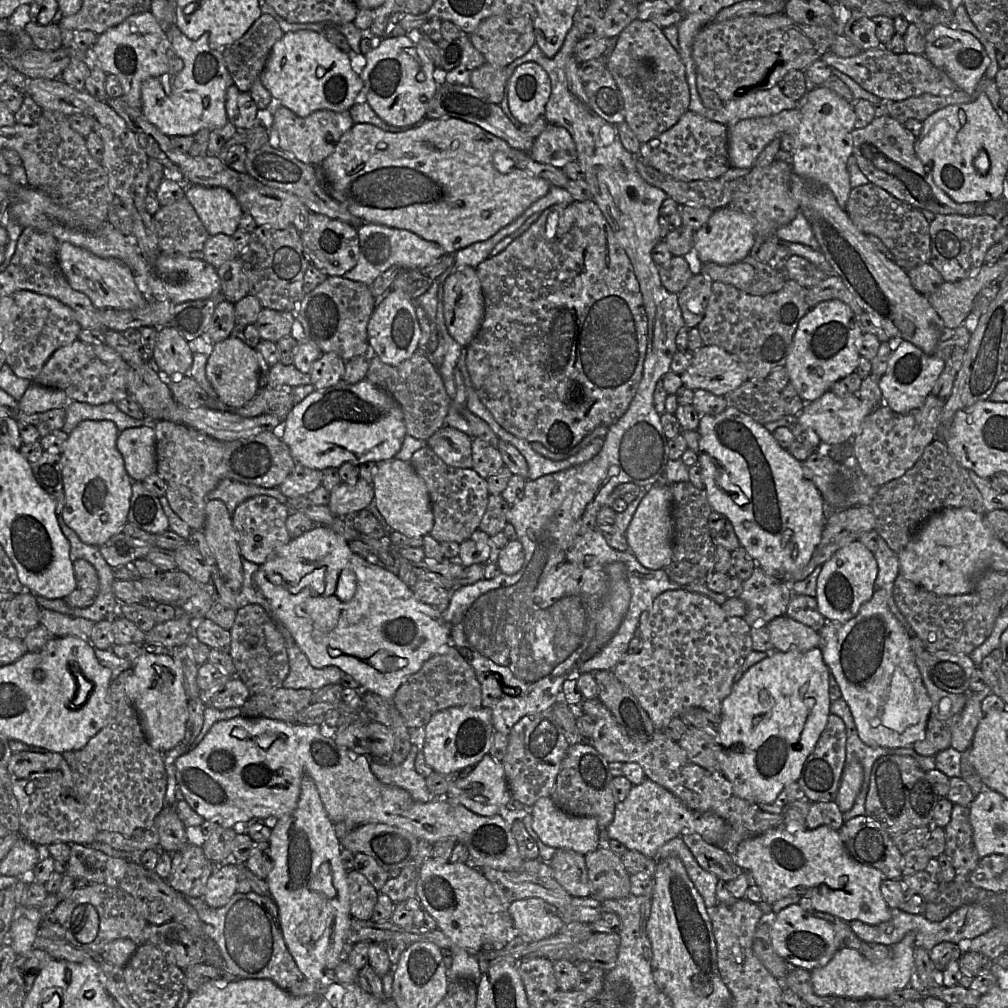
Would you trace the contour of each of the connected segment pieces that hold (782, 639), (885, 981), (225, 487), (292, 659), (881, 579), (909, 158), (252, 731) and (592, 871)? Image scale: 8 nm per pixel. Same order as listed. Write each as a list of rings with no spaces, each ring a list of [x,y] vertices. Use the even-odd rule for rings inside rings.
[[[778,616],[766,624],[774,649],[781,652],[791,650],[808,651],[819,647],[818,631],[786,616]]]
[[[908,932],[902,941],[891,946],[891,957],[879,963],[868,960],[856,949],[840,947],[825,966],[814,968],[811,971],[811,982],[814,993],[818,996],[837,996],[855,1000],[886,999],[891,993],[913,985],[916,970],[914,956],[915,941],[915,933]]]
[[[223,479],[215,489],[207,494],[206,502],[213,499],[221,500],[226,505],[230,515],[232,515],[240,503],[257,495],[274,497],[284,505],[289,500],[278,488],[264,488],[231,479]]]
[[[275,621],[275,626],[285,639],[289,660],[289,673],[282,682],[287,689],[309,689],[316,691],[326,685],[339,684],[343,671],[336,666],[314,668],[305,654],[297,646],[287,628]]]
[[[879,535],[878,548],[874,552],[878,564],[878,574],[875,580],[875,589],[883,590],[888,607],[908,634],[914,635],[912,628],[905,616],[901,613],[893,597],[893,586],[899,574],[900,564],[898,554],[887,545],[886,541]]]
[[[890,115],[875,117],[873,121],[861,129],[852,131],[853,155],[861,172],[870,183],[886,190],[893,197],[920,210],[930,211],[935,215],[979,216],[978,209],[982,204],[957,203],[951,199],[935,183],[928,168],[921,162],[915,152],[916,137]]]
[[[242,715],[218,721],[197,746],[176,759],[175,775],[184,801],[205,821],[213,822],[221,828],[244,825],[254,817],[277,820],[293,812],[299,800],[301,780],[304,776],[309,776],[316,786],[329,819],[334,824],[343,822],[346,825],[360,826],[383,823],[403,829],[417,839],[424,839],[432,844],[443,839],[452,839],[468,848],[470,865],[478,869],[491,867],[500,871],[513,871],[525,861],[512,835],[511,826],[507,825],[500,814],[481,816],[461,804],[450,802],[446,797],[437,797],[427,803],[416,801],[404,789],[380,782],[371,772],[366,756],[340,747],[332,738],[323,736],[319,725],[287,723]]]
[[[598,848],[584,856],[590,883],[590,897],[603,902],[631,894],[630,875],[622,865],[620,856],[607,848]]]

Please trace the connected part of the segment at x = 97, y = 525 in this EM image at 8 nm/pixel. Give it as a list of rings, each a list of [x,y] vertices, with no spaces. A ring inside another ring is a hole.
[[[84,420],[69,434],[61,453],[65,494],[62,518],[89,545],[101,546],[128,522],[133,480],[116,446],[119,430],[110,420]]]

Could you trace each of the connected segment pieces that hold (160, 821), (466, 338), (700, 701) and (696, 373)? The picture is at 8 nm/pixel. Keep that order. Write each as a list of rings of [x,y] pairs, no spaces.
[[[165,805],[154,819],[154,824],[159,833],[160,850],[175,853],[188,844],[186,829],[173,806]]]
[[[462,267],[445,280],[443,302],[449,334],[462,347],[468,347],[485,312],[484,294],[476,268]]]
[[[669,590],[658,595],[652,605],[646,609],[640,616],[638,630],[640,632],[640,650],[636,654],[625,654],[621,657],[617,665],[611,670],[617,679],[629,688],[641,707],[650,717],[656,731],[662,731],[669,722],[679,717],[686,709],[690,707],[702,708],[714,715],[721,715],[721,707],[723,700],[730,694],[735,682],[735,675],[742,666],[746,657],[752,650],[751,627],[747,624],[743,617],[728,616],[711,598],[684,590]]]
[[[703,346],[693,352],[691,364],[680,376],[692,391],[702,389],[723,397],[748,380],[741,360],[718,346]]]

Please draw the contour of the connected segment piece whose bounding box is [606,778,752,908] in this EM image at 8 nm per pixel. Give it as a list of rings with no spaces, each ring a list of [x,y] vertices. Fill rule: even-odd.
[[[647,778],[639,785],[633,785],[625,800],[616,803],[614,818],[606,831],[609,839],[617,840],[628,850],[638,851],[656,862],[667,857],[678,857],[707,908],[718,903],[716,886],[719,879],[699,866],[681,836],[699,834],[707,843],[720,847],[732,856],[741,842],[752,838],[752,835],[745,833],[744,826],[730,826],[712,812],[692,811],[670,791]]]

